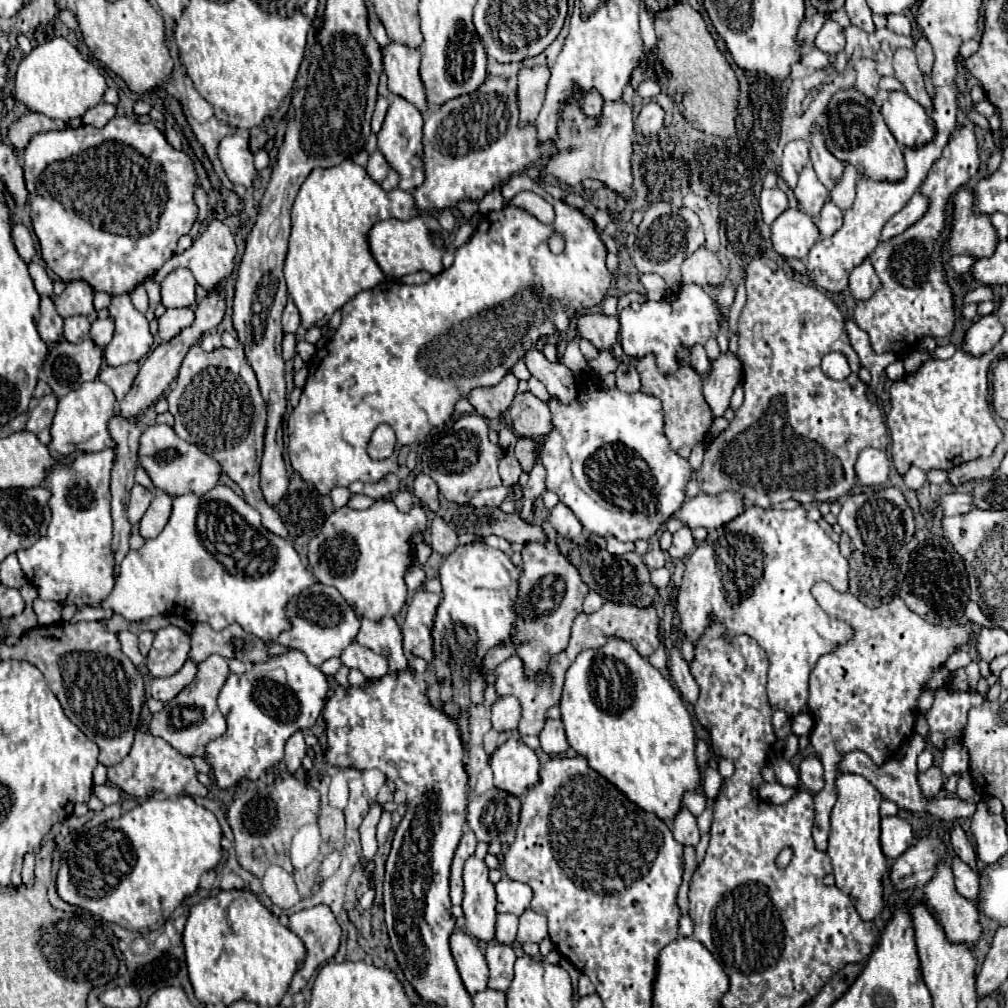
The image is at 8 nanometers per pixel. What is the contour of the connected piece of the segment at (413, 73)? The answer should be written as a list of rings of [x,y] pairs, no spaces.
[[[391,42],[391,46],[383,48],[383,66],[389,78],[389,90],[397,96],[409,100],[419,112],[429,110],[425,100],[425,88],[419,76],[421,52],[407,48],[403,44]]]

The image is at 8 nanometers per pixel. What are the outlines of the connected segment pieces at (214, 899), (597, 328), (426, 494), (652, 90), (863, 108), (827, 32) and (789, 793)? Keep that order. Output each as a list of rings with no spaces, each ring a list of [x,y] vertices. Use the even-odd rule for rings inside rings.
[[[249,888],[221,890],[215,896],[209,896],[207,900],[191,906],[183,930],[183,946],[189,980],[197,1000],[203,1004],[223,1002],[229,1006],[235,1000],[249,1000],[259,1006],[277,1006],[283,994],[289,990],[289,980],[297,972],[301,960],[305,960],[305,946],[301,944],[301,938],[279,924],[279,920],[257,900]]]
[[[581,314],[577,318],[577,332],[595,344],[597,350],[613,350],[619,334],[619,320],[605,314]]]
[[[419,474],[415,476],[415,496],[429,508],[429,510],[437,510],[439,508],[439,500],[437,500],[437,484],[431,476]]]
[[[646,80],[637,88],[637,94],[641,96],[641,98],[651,98],[651,96],[655,96],[655,94],[660,93],[661,88],[657,80]]]
[[[841,90],[837,92],[825,112],[823,122],[823,136],[827,140],[827,148],[835,154],[841,162],[853,164],[859,174],[869,176],[873,180],[889,180],[897,182],[905,176],[905,160],[901,146],[889,132],[881,110],[875,102],[871,102],[865,94],[857,90]]]
[[[827,20],[823,24],[823,28],[819,30],[819,34],[815,36],[815,48],[821,50],[821,52],[827,52],[827,54],[837,54],[845,48],[845,36],[843,36],[843,28],[833,22],[833,20]]]
[[[763,784],[763,788],[761,788],[763,800],[773,802],[773,804],[789,802],[797,792],[799,792],[799,788],[785,788],[781,784]]]

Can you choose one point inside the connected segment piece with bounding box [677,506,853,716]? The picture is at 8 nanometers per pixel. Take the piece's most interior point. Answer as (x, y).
(756, 573)

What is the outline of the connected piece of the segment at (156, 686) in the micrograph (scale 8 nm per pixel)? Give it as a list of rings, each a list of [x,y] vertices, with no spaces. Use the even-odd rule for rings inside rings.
[[[187,660],[177,674],[167,676],[167,678],[153,678],[151,696],[155,700],[169,702],[195,678],[195,674],[197,674],[197,664],[193,660]]]

